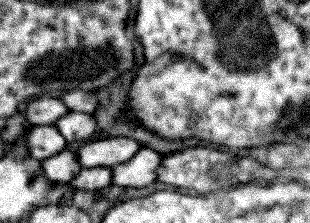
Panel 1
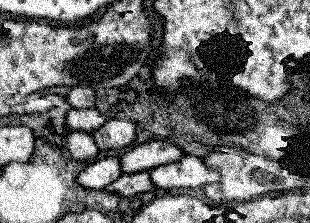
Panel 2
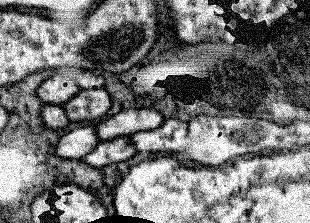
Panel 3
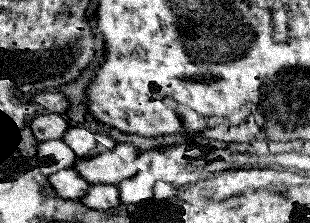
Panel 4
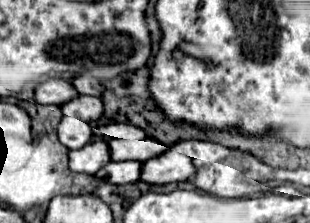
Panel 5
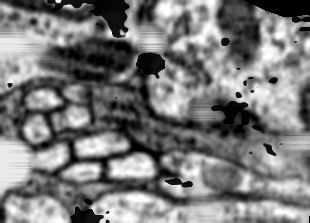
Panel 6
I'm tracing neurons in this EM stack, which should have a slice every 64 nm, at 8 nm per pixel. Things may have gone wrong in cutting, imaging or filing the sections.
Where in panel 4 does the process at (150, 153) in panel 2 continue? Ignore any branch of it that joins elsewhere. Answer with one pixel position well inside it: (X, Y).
(111, 168)

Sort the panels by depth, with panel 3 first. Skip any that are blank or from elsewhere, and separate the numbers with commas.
3, 2, 6, 5, 1, 4

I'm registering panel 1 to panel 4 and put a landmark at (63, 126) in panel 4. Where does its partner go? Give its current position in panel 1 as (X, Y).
(54, 114)

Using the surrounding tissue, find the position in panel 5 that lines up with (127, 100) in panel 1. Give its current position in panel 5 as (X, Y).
(129, 91)

